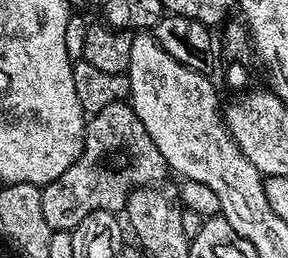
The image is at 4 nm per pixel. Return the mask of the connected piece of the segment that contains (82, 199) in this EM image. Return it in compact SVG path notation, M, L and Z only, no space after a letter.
M121 102L98 110L85 123L84 149L79 158L54 182L43 185L42 214L46 222L57 232L67 232L78 226L86 214L104 208L117 214L125 211L132 189L152 186L166 173L162 150L154 144L154 138L146 134L146 126L134 114L131 103Z

